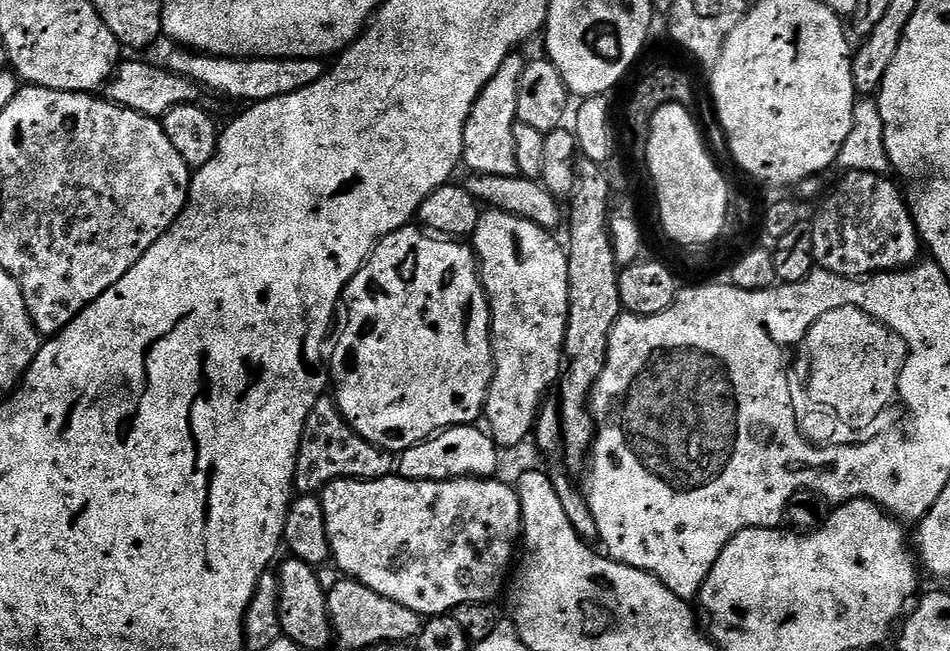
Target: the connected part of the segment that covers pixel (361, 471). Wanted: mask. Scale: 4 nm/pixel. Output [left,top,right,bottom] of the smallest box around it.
[294,394,397,496]

